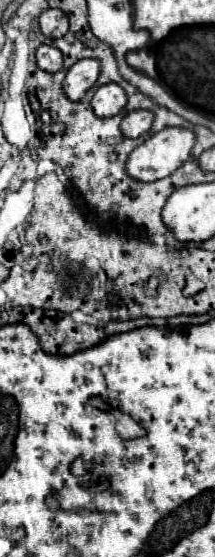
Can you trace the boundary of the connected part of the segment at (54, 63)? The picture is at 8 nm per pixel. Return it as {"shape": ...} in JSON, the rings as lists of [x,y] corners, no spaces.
{"shape":[[[40,45],[36,51],[36,61],[40,69],[48,73],[56,73],[62,69],[62,51],[54,45]]]}

